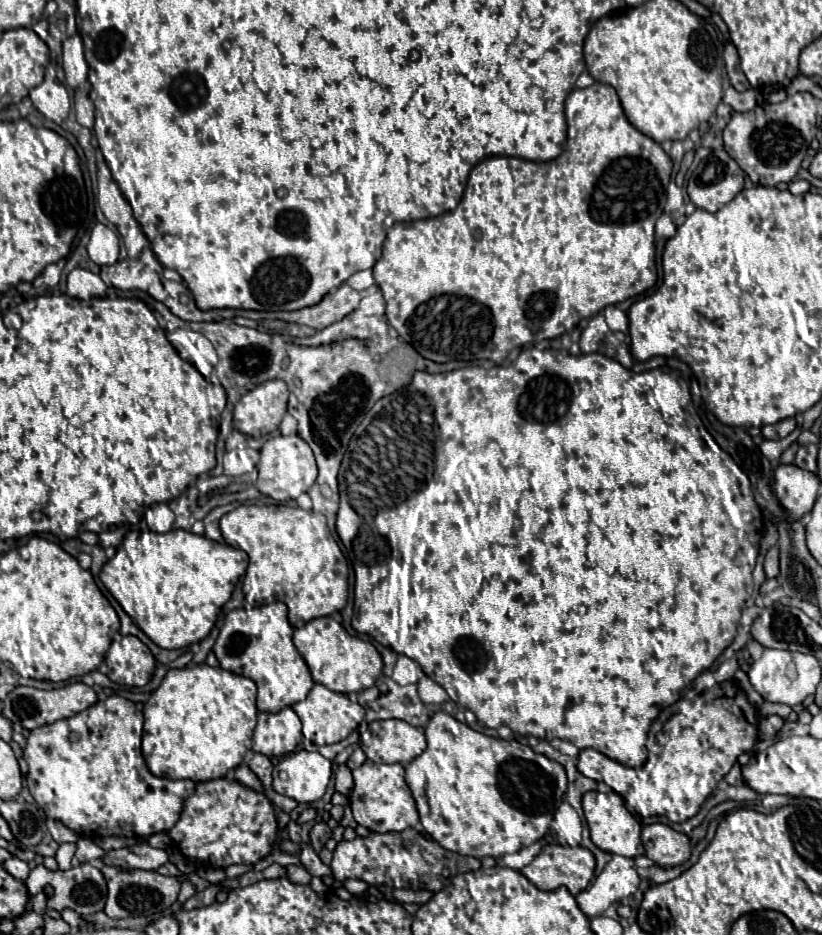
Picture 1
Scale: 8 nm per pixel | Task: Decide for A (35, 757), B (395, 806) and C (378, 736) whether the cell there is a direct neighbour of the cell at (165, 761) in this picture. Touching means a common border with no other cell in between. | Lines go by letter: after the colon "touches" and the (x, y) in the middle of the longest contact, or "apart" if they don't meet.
A: touches (146, 762)
B: apart
C: apart

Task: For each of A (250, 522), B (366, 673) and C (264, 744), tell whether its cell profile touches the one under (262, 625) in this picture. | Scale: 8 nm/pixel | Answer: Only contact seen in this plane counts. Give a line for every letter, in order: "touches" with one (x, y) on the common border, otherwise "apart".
A: touches (272, 602)
B: touches (302, 657)
C: touches (273, 711)

